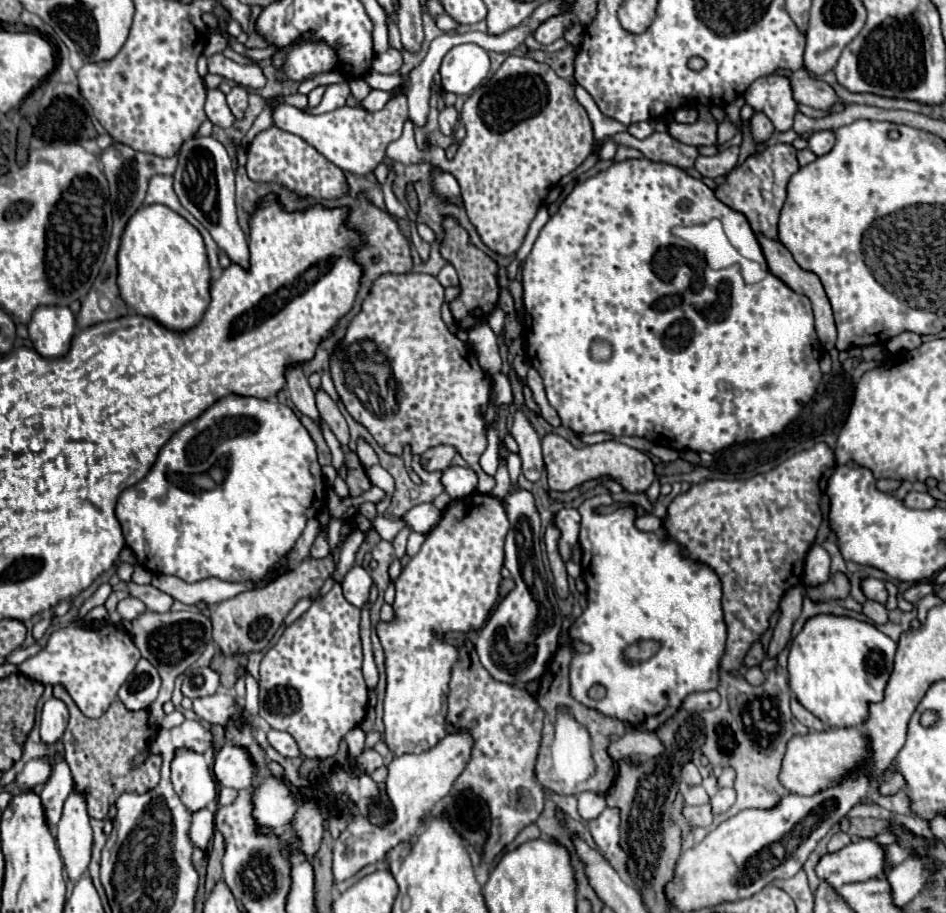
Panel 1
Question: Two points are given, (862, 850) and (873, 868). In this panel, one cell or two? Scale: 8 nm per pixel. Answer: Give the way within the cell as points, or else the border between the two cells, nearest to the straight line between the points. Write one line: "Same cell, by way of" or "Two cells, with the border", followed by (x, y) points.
Same cell, by way of (869, 858)

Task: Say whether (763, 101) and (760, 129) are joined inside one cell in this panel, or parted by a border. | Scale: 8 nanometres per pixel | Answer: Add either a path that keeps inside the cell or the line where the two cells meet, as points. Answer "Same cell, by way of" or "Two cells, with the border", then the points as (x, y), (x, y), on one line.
Two cells, with the border (751, 110), (761, 111), (761, 113), (765, 113), (765, 115), (769, 117), (769, 119), (773, 122), (774, 130)

